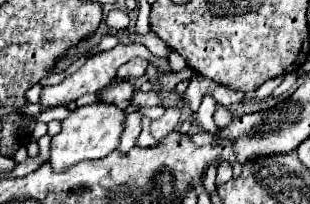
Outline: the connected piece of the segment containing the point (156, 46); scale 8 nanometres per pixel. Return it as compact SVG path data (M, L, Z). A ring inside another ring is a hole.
M127 32L129 42L137 42L143 44L156 57L168 58L172 50L161 40L154 32L149 32L145 36L135 34L135 32Z

